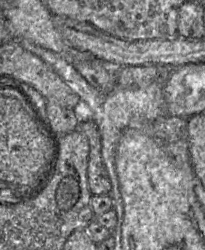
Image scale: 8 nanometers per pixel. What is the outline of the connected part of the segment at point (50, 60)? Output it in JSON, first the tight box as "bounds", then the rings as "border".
{"bounds":[16,38,169,192],"border":[[[25,38],[16,39],[20,45],[40,57],[47,63],[55,73],[57,73],[63,81],[75,92],[80,102],[86,104],[86,110],[82,110],[83,114],[89,114],[97,124],[101,136],[101,156],[103,164],[108,173],[111,183],[110,192],[114,192],[118,187],[118,177],[115,168],[115,155],[120,137],[126,128],[146,129],[148,125],[158,117],[169,116],[165,112],[165,101],[162,86],[163,81],[154,81],[149,86],[141,89],[123,89],[115,87],[107,94],[103,94],[91,86],[84,77],[75,69],[71,62],[58,53],[45,49],[32,41]]]}

